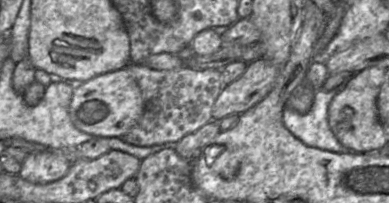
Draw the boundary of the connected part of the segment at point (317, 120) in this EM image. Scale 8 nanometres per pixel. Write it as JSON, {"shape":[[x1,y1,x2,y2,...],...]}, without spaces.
{"shape":[[355,74,343,81,337,88,331,91,325,91,324,89,319,89,315,92,313,105,310,111,306,114,301,114,296,110,286,107,284,108,282,120,284,126,288,131,294,135,297,139,303,142,305,145,313,148,318,148,325,151,330,151,334,153,350,153,351,151,344,147,334,136,328,124,328,108,332,99,342,92,347,86,348,82,353,78]]}

